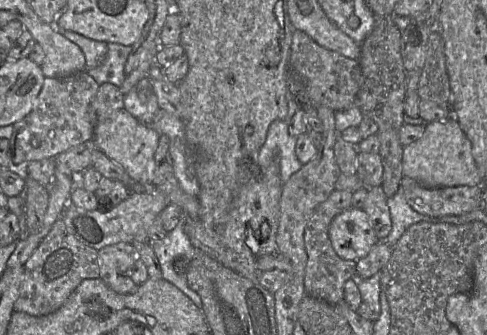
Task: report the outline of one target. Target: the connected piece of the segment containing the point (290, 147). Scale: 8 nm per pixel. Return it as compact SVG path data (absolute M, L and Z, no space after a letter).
M275 120L271 123L265 143L258 153L258 162L262 166L279 157L283 184L303 166L296 155L296 143L297 137L290 134L287 121Z

